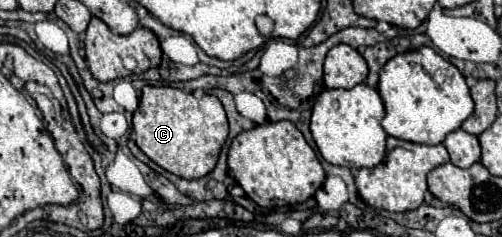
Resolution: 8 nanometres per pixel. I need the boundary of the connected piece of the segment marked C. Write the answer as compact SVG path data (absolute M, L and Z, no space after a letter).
M146 85L140 105L134 111L132 129L142 153L162 169L182 179L200 179L216 167L220 149L228 137L228 119L220 99L214 95L202 95L198 99L174 87Z

